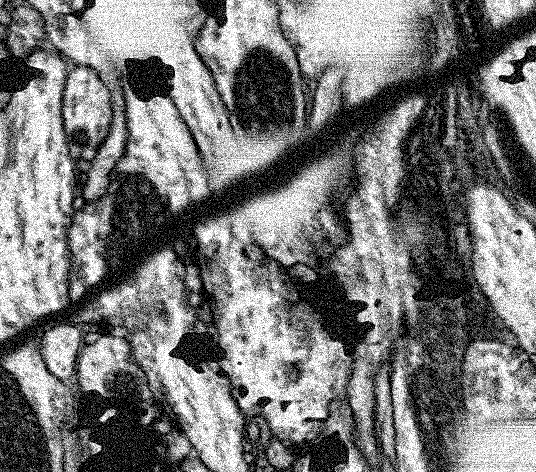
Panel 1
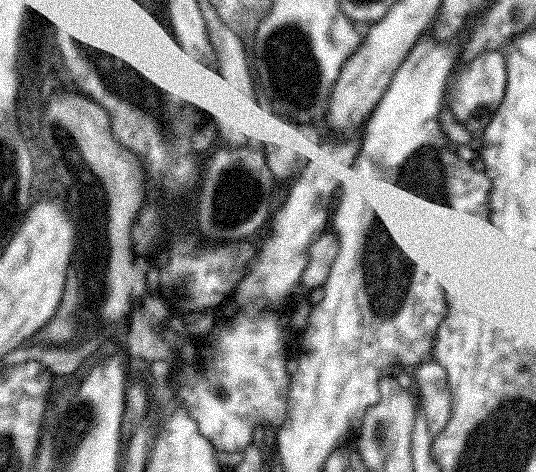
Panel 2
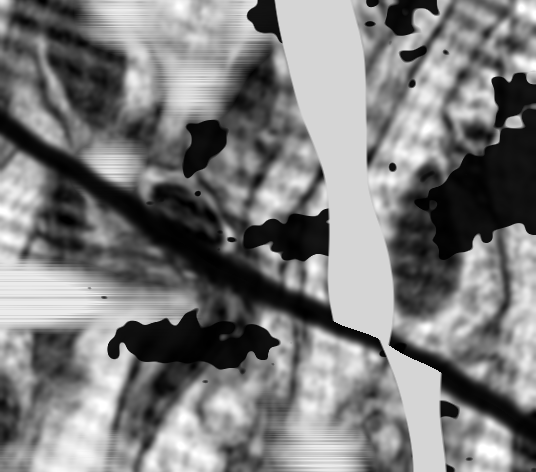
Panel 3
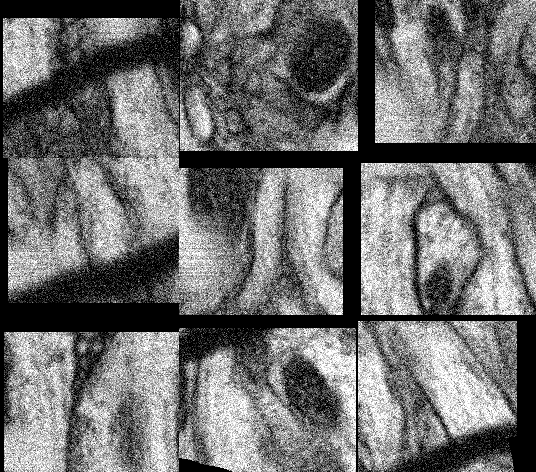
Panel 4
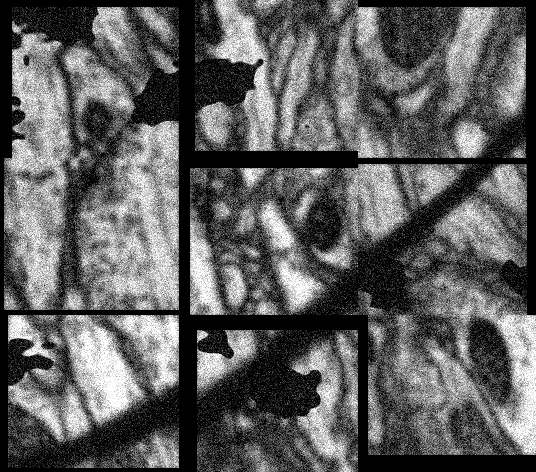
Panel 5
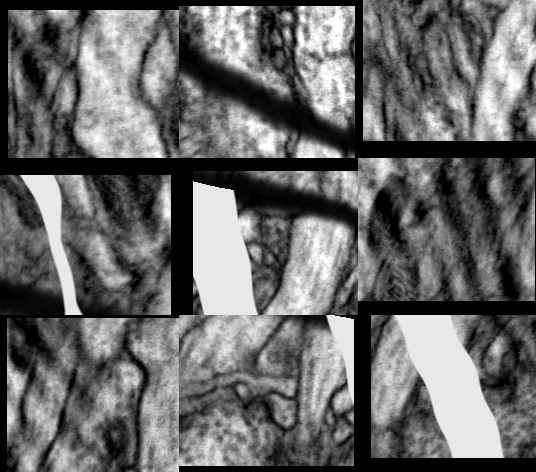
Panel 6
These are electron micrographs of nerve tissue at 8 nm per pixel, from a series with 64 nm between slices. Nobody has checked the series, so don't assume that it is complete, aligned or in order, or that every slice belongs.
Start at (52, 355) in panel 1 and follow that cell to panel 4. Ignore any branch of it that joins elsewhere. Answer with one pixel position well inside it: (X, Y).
(70, 256)

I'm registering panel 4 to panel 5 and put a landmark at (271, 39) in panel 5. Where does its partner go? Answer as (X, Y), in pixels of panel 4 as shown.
(438, 41)

